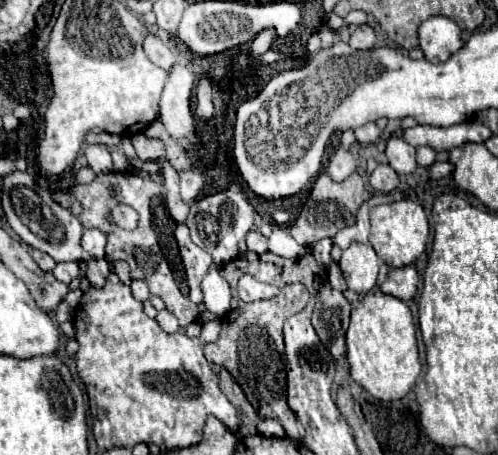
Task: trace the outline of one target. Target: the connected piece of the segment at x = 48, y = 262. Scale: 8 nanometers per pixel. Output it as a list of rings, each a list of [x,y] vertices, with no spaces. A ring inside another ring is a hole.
[[[32,250],[30,254],[32,254],[32,258],[34,258],[34,262],[38,264],[38,268],[40,268],[40,270],[44,270],[44,272],[52,272],[52,270],[56,268],[56,262],[54,262],[46,252]]]

